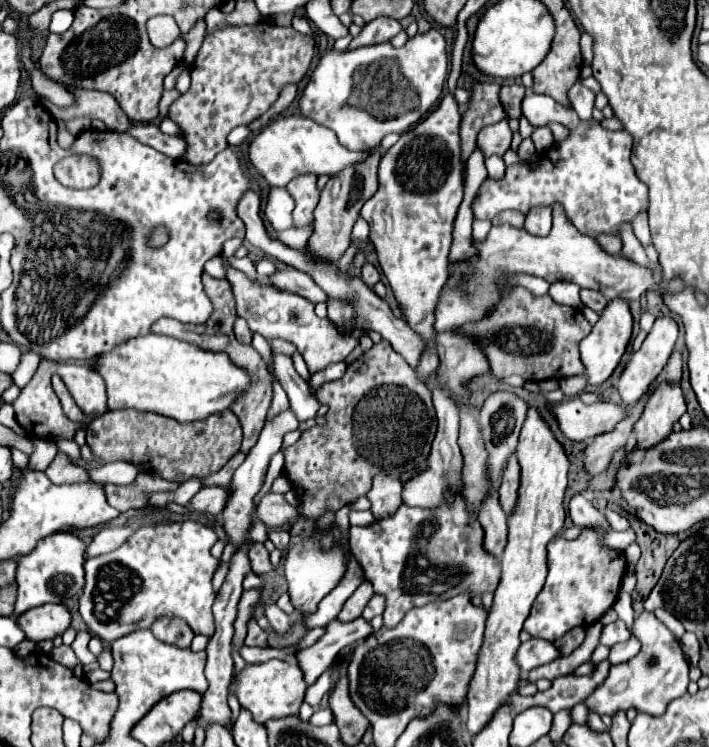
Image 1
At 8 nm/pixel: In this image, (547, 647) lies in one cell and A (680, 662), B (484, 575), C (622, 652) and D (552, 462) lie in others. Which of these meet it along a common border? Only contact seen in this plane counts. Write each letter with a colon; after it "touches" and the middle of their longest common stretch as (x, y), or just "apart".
A: apart
B: apart
C: apart
D: touches (516, 659)

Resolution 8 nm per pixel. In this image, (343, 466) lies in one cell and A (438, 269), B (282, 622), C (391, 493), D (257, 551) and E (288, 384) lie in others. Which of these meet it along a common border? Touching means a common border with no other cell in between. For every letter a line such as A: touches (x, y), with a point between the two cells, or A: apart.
A: touches (417, 378)
B: apart
C: touches (377, 474)
D: apart
E: touches (316, 397)

